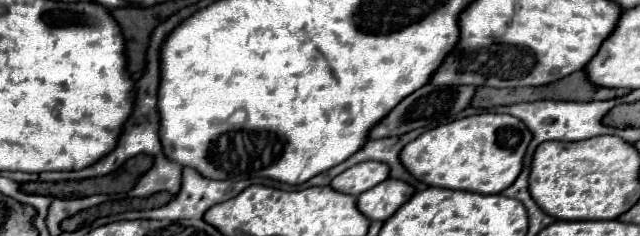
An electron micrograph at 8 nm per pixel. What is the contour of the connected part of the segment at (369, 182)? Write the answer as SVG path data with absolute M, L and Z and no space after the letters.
M365 161L365 163L359 163L359 165L343 171L341 175L337 175L331 181L331 187L335 191L341 191L341 193L347 193L347 195L355 195L357 197L363 191L379 185L387 177L389 177L389 167L385 163Z

